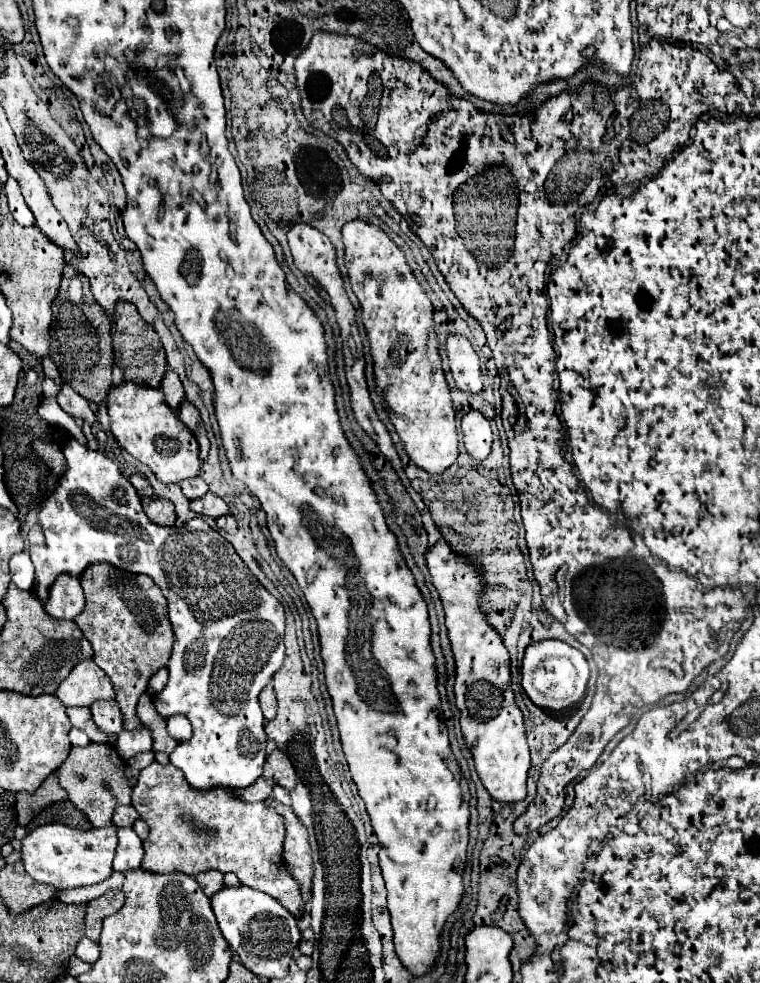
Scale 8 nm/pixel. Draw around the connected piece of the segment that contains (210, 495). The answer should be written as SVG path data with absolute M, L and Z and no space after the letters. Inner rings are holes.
M206 492L202 498L192 500L190 508L202 516L208 516L208 518L220 518L220 516L230 514L228 504L220 496L216 496L214 492Z

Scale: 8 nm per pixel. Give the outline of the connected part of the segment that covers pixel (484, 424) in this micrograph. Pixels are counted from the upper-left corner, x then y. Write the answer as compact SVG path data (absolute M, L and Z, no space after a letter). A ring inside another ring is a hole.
M468 412L462 418L462 432L468 454L476 460L484 460L492 446L492 430L488 418L482 412Z

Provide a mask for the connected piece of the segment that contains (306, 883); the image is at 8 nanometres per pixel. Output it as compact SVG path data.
M268 798L266 802L272 808L276 808L278 814L282 814L286 820L286 842L284 842L282 860L288 866L288 870L294 874L294 878L298 878L302 886L302 898L306 904L310 898L310 886L312 886L312 858L310 858L308 834L290 806L282 806L274 798Z

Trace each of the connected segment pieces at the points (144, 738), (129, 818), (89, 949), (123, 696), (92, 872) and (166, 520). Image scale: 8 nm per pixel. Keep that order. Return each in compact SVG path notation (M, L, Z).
M146 726L140 732L120 732L118 752L122 754L124 760L128 760L138 752L148 752L148 750L152 750L152 738Z
M116 806L114 816L112 816L112 824L122 828L122 826L132 826L134 820L138 820L138 812L134 806Z
M84 936L84 938L78 942L78 946L76 946L76 956L78 956L80 960L84 960L84 962L94 964L94 962L98 960L98 956L100 956L100 946L98 946L98 942L94 942L94 940L90 940L90 938Z
M96 562L82 572L86 608L74 618L94 650L94 662L110 676L116 688L116 702L122 712L124 730L140 730L144 724L136 716L138 698L146 692L150 678L166 666L174 644L168 620L168 602L152 578L118 570L106 562Z
M46 824L22 840L22 864L36 882L50 884L56 890L74 890L110 878L116 842L118 838L112 826L76 830L62 824Z
M142 498L142 506L146 516L160 526L174 526L176 514L174 514L174 504L170 504L164 498Z

